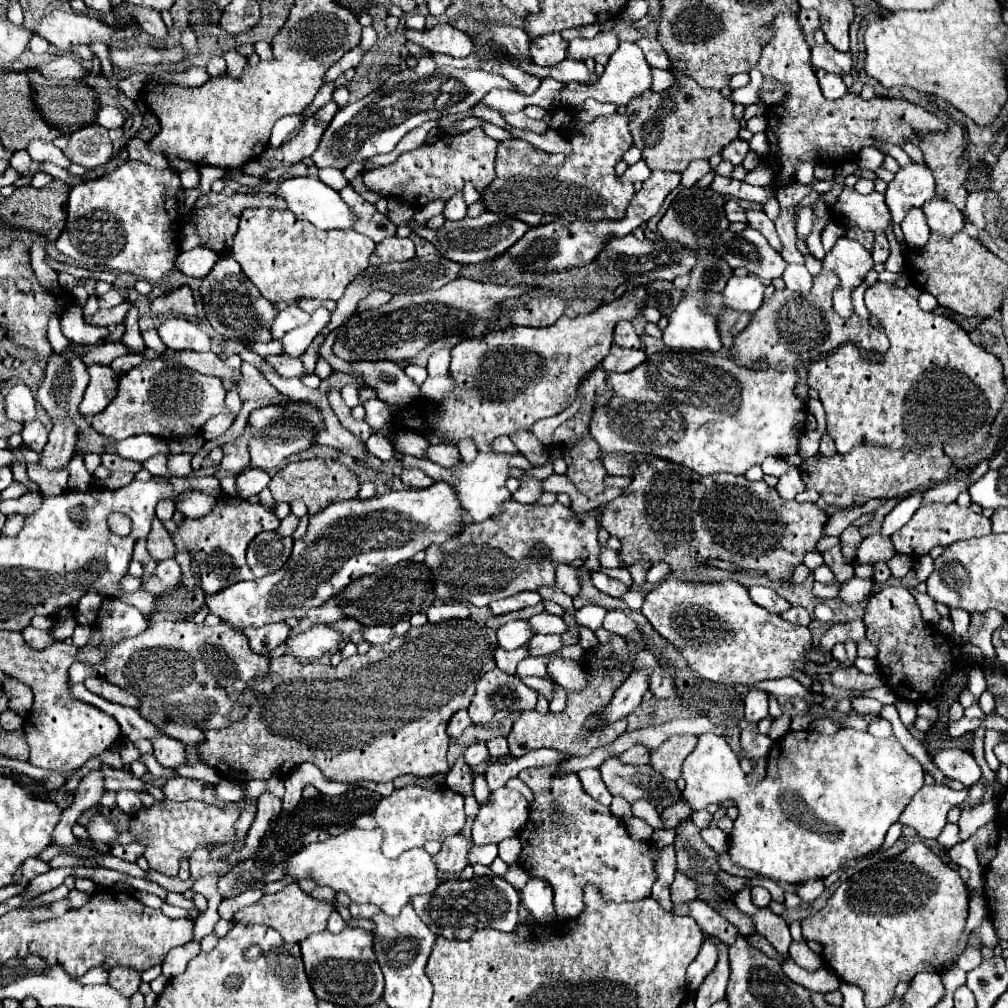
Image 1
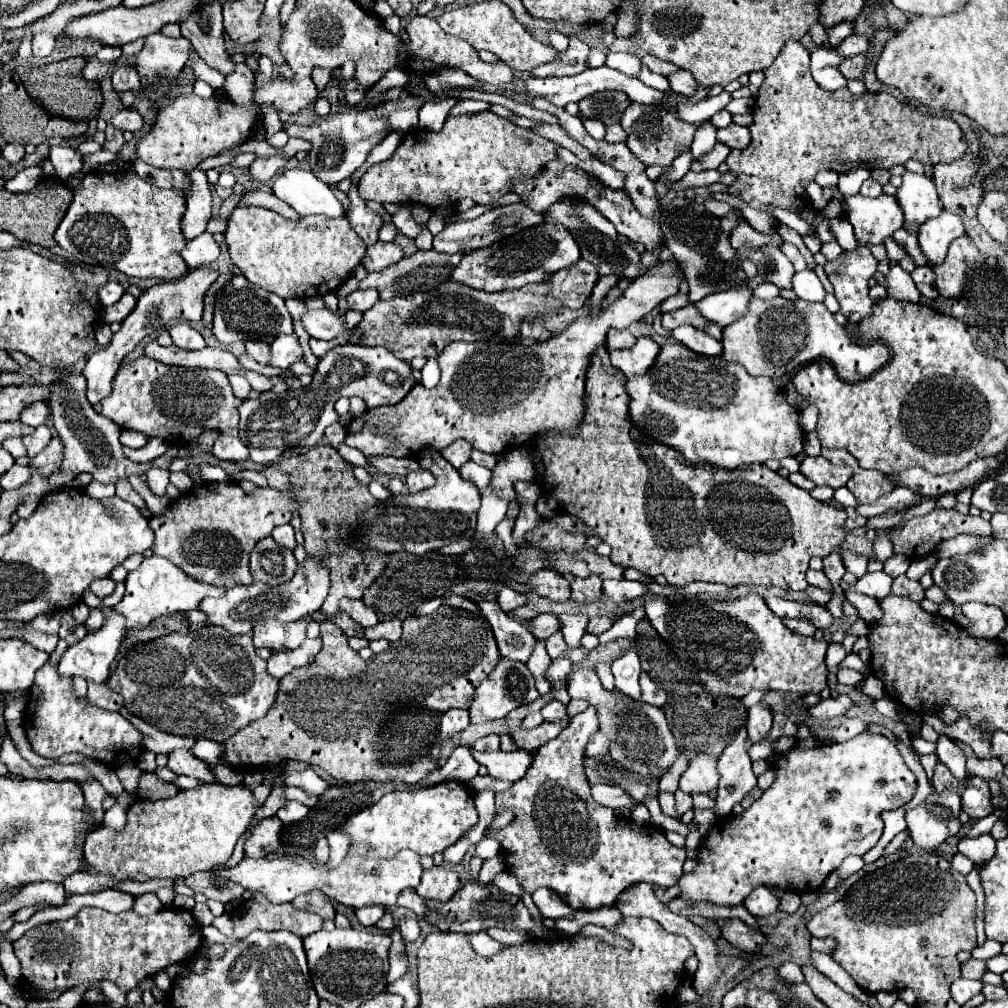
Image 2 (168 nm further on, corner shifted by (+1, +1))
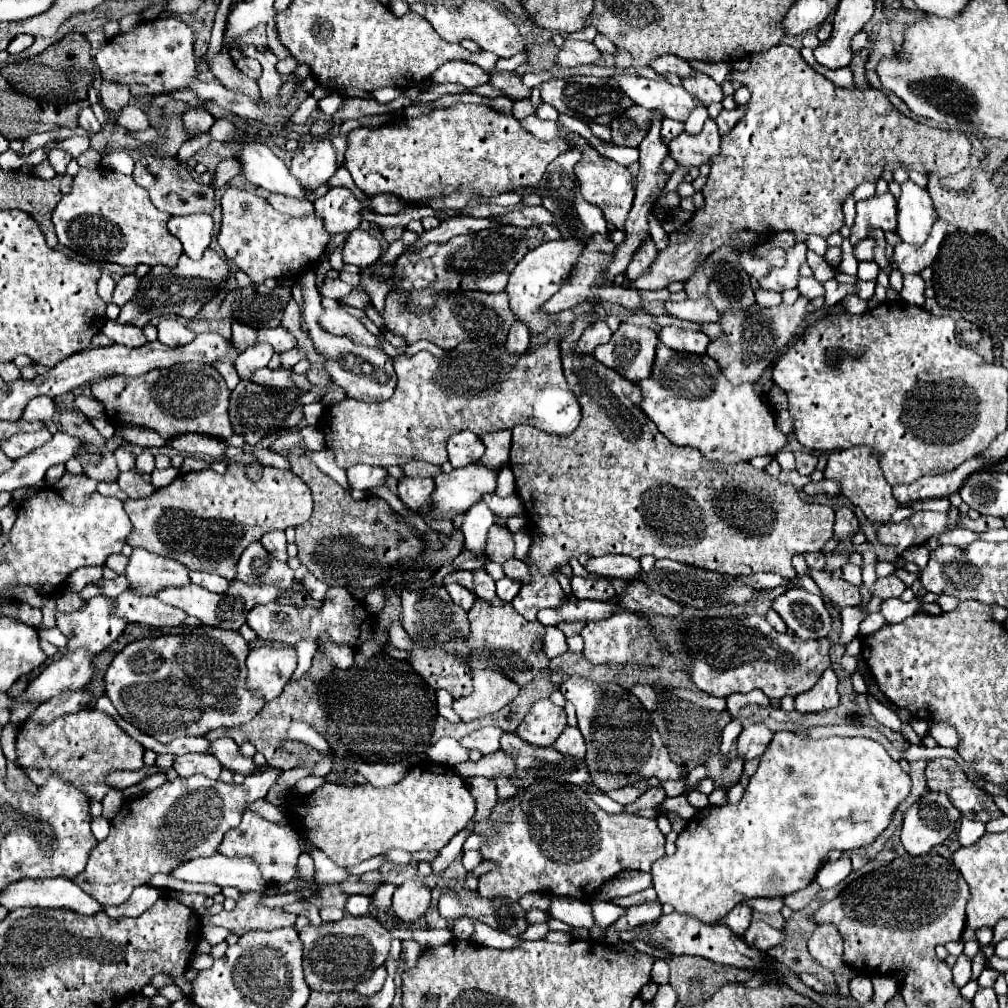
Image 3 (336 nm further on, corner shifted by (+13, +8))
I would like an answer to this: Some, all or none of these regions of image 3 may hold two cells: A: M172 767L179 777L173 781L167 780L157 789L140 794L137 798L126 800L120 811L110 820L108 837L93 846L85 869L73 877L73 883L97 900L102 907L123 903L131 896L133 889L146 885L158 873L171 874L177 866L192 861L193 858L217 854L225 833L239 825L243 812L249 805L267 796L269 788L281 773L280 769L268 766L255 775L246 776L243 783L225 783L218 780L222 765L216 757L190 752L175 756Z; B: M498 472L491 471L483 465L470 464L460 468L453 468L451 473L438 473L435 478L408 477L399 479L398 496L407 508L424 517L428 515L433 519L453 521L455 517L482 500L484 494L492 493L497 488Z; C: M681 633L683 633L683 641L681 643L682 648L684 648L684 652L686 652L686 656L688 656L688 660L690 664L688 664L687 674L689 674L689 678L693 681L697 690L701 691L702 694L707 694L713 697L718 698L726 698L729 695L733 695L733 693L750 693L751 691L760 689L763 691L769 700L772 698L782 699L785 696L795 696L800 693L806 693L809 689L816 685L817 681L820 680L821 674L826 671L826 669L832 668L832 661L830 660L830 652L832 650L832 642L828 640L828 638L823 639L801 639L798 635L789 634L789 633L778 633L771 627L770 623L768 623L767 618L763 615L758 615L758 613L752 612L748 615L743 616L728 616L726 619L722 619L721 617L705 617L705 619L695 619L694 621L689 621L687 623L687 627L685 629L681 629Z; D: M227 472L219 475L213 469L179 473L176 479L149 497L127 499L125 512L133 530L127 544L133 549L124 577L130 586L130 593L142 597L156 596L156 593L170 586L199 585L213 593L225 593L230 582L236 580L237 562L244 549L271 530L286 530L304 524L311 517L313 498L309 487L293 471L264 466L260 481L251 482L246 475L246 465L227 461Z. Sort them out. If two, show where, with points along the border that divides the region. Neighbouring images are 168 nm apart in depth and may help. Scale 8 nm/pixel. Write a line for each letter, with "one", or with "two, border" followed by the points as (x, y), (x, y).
A: two, border (179, 776), (199, 773), (217, 780)
B: two, border (434, 478), (434, 487), (431, 491), (429, 502), (414, 511)
C: one
D: two, border (134, 548), (139, 546), (154, 554), (172, 558), (193, 570), (219, 574), (229, 582)

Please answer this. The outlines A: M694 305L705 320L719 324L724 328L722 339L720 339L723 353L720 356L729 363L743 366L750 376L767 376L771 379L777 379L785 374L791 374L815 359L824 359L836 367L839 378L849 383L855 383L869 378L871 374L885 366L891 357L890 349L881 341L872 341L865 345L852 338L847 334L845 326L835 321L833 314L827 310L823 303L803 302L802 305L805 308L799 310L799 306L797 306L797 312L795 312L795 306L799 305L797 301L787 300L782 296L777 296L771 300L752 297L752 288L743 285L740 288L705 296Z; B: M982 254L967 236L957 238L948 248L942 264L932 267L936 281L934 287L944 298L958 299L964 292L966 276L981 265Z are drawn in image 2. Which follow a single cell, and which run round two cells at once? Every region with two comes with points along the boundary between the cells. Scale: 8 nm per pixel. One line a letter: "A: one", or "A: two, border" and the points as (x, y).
A: two, border (752, 297), (748, 301), (746, 312), (724, 329)
B: one

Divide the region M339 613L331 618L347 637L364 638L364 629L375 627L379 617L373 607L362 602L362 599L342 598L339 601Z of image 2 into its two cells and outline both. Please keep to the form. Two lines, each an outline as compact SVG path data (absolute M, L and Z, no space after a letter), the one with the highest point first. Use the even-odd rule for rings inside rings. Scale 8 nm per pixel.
M342 598L339 601L338 609L348 614L355 623L364 629L375 627L378 624L378 614L375 613L373 607L363 603L362 599Z
M339 611L331 620L343 630L343 633L346 634L347 637L364 638L364 628L355 623L345 612Z

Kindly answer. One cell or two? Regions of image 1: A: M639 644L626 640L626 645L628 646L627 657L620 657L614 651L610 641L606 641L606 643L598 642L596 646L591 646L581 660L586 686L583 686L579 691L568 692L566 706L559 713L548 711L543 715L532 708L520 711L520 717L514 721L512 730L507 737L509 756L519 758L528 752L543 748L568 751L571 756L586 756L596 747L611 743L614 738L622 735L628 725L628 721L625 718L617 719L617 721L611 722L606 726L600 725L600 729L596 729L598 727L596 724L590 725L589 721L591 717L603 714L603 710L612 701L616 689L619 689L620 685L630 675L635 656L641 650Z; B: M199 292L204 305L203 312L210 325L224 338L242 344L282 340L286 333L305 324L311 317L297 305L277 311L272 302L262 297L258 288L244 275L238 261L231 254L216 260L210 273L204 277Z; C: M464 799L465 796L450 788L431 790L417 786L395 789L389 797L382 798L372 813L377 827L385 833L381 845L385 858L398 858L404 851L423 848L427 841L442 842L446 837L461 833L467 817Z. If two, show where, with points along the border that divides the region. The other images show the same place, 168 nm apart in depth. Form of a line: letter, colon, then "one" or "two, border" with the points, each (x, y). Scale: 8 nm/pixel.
A: one
B: two, border (277, 311), (269, 324), (269, 335), (272, 339)
C: one

